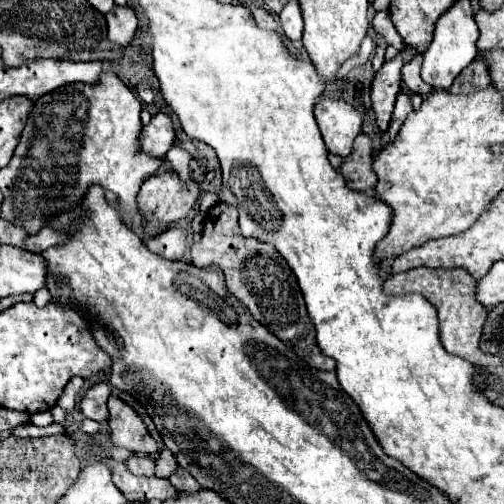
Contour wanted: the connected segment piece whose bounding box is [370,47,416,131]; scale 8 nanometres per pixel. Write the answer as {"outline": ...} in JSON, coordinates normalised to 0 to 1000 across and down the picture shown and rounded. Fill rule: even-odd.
{"outline":[[[806,93],[778,121],[766,121],[746,141],[746,153],[734,173],[734,196],[738,196],[738,216],[746,224],[746,248],[754,252],[754,260],[770,260],[770,244],[782,220],[782,200],[794,181],[794,137],[821,105],[825,101],[817,93]]]}

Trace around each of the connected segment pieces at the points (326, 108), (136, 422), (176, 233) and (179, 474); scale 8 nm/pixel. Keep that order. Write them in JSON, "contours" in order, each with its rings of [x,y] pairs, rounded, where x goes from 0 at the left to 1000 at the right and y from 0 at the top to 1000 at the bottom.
{"contours":[[[[639,196],[623,212],[623,232],[635,252],[647,296],[675,312],[694,308],[694,292],[714,268],[718,228],[683,200]]],[[[234,788],[214,792],[214,855],[218,855],[218,875],[234,887],[254,891],[266,903],[282,907],[302,907],[313,899],[310,875],[298,867],[290,843],[282,831]]],[[[341,450],[313,470],[302,470],[290,478],[290,490],[302,502],[341,502],[341,514],[357,514],[369,494],[369,454]]],[[[353,927],[353,935],[333,950],[357,978],[389,978],[397,966],[393,966],[393,954],[381,946],[381,942],[369,942],[369,935],[361,935]]]]}

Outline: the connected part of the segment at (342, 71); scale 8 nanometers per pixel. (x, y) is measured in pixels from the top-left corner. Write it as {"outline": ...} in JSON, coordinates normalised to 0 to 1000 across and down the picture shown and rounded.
{"outline":[[[726,71],[716,85],[710,105],[698,115],[690,117],[671,139],[667,147],[669,157],[683,155],[696,137],[722,129],[734,119],[736,107],[742,99],[742,83],[732,73]]]}

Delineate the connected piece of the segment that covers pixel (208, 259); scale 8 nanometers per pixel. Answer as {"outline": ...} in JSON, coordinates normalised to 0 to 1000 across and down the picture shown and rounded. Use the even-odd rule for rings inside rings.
{"outline":[[[429,403],[409,435],[413,438],[405,438],[401,478],[381,486],[381,522],[389,530],[417,530],[429,522],[448,550],[452,577],[496,613],[504,633],[532,649],[615,728],[635,736],[663,736],[663,716],[651,712],[627,685],[627,653],[607,621],[591,558],[548,490],[504,470],[484,470],[472,450],[472,419],[452,403]]]}

